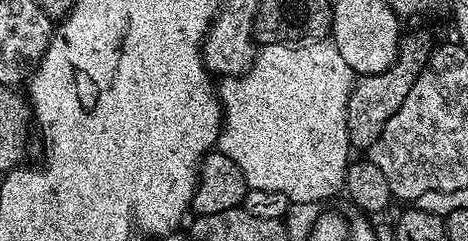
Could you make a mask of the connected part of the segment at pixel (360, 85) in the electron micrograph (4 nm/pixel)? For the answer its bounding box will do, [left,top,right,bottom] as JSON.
[346,31,433,150]

